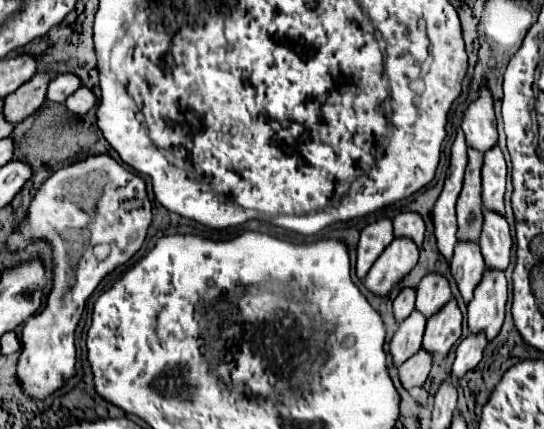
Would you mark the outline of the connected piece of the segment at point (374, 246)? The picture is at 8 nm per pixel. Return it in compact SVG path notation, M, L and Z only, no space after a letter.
M380 218L376 224L368 224L358 242L358 260L356 260L356 274L364 278L370 270L374 260L384 252L384 248L394 240L394 228L390 218Z

